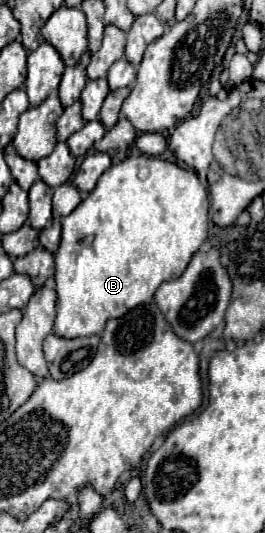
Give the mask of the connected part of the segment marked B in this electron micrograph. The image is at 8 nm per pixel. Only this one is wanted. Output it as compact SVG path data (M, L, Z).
M138 155L138 157L128 157L118 165L112 165L108 171L104 171L100 175L100 181L96 183L96 189L62 221L62 241L60 241L60 249L56 253L56 293L58 293L58 315L54 321L54 333L66 339L74 339L74 337L86 337L86 335L100 335L104 331L104 325L108 319L114 317L122 317L124 313L128 313L130 309L134 309L136 305L144 305L150 303L156 289L170 279L176 279L184 273L184 269L188 267L192 255L200 249L200 245L204 243L206 235L208 235L208 193L206 187L200 183L200 179L196 177L196 173L192 169L182 169L174 163L168 163L164 159L158 157L150 157L150 155Z

